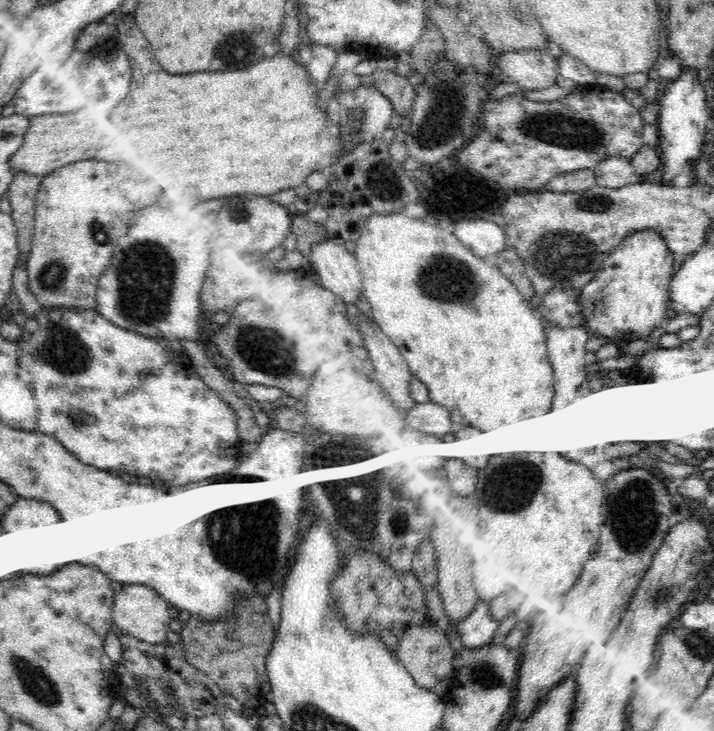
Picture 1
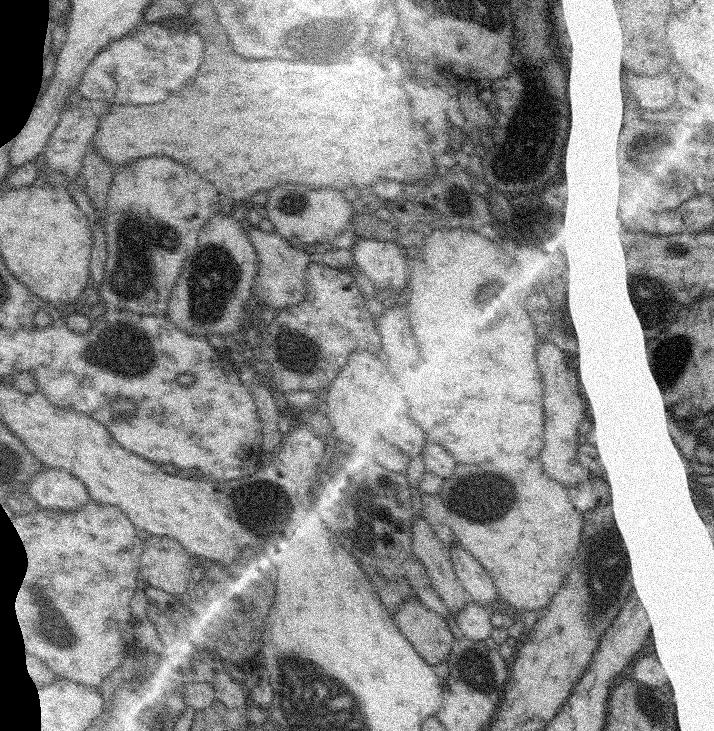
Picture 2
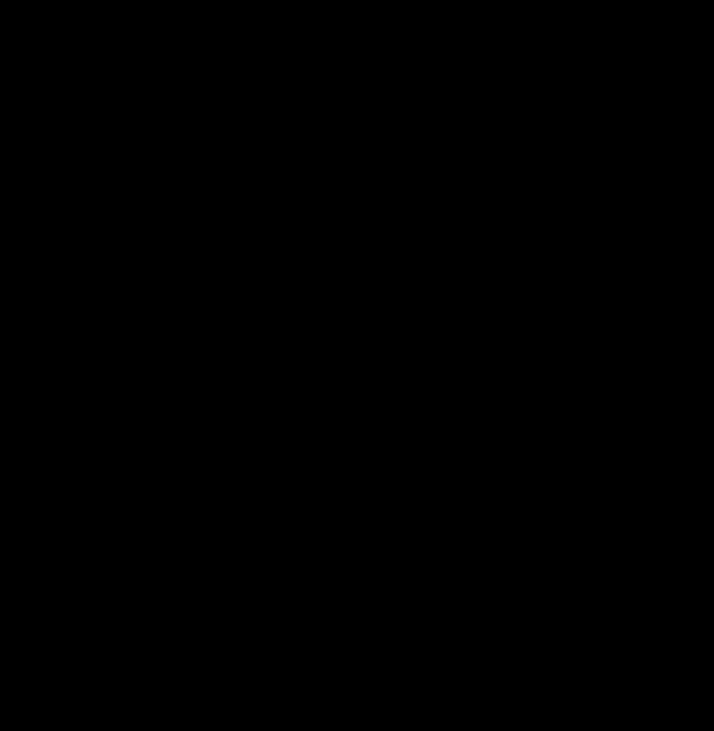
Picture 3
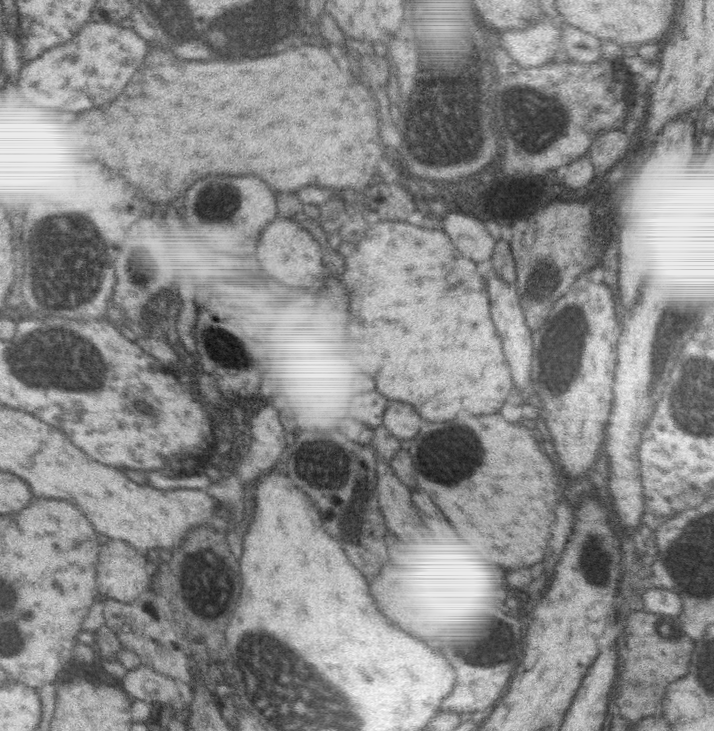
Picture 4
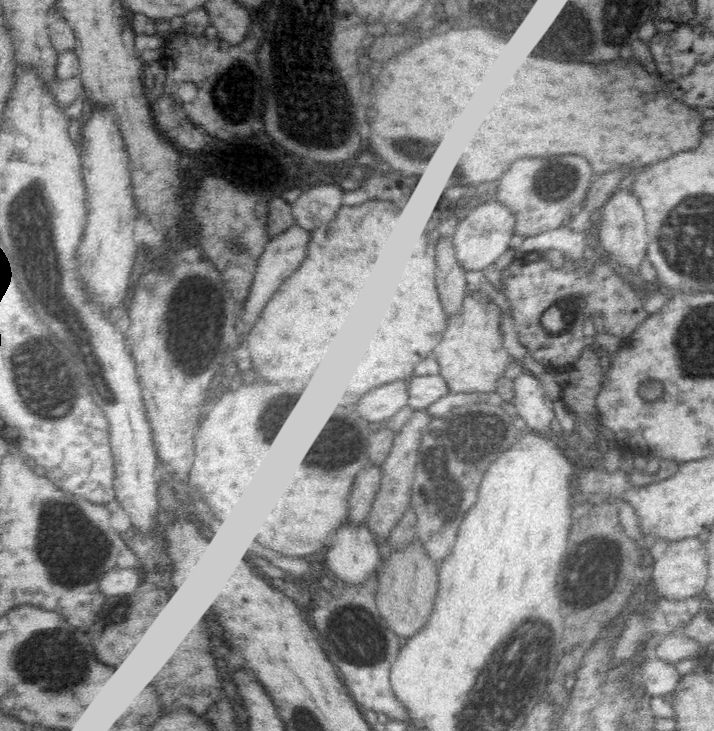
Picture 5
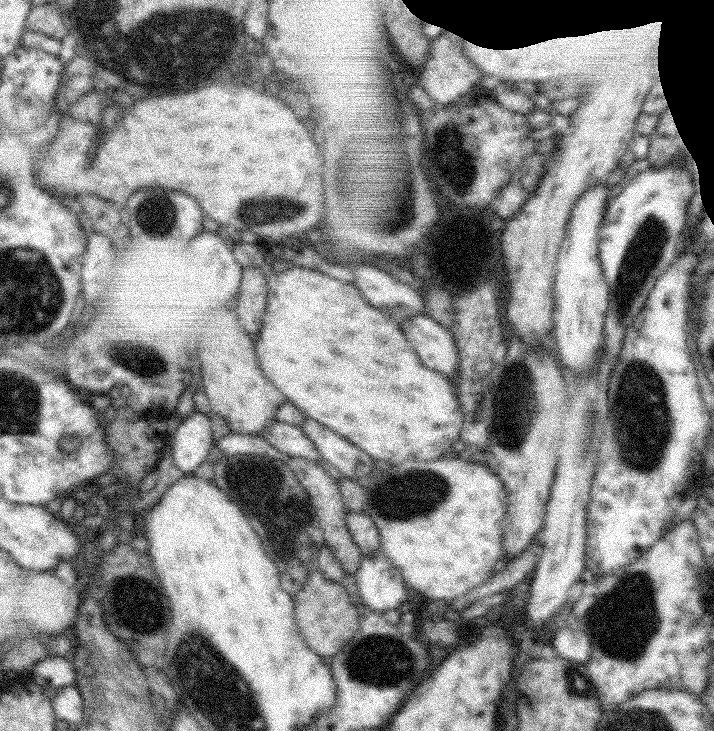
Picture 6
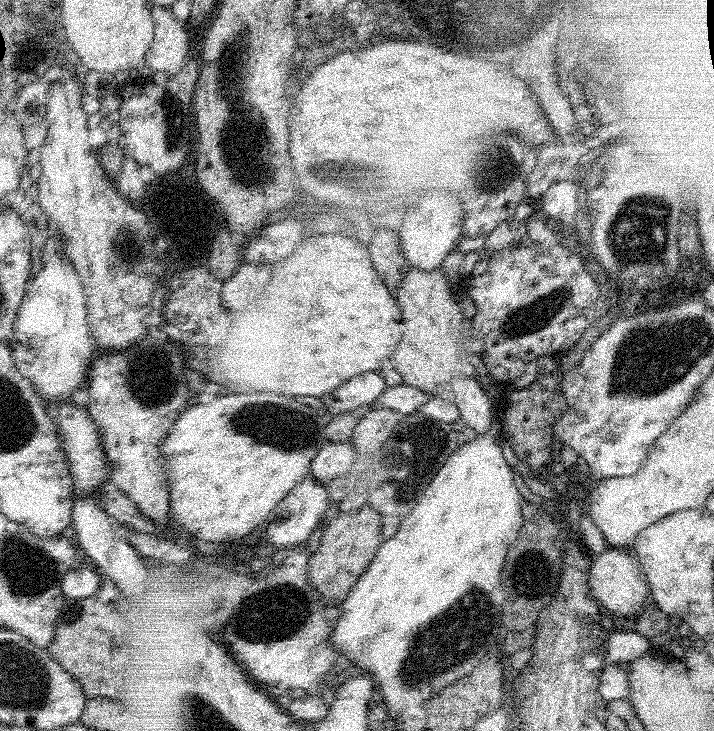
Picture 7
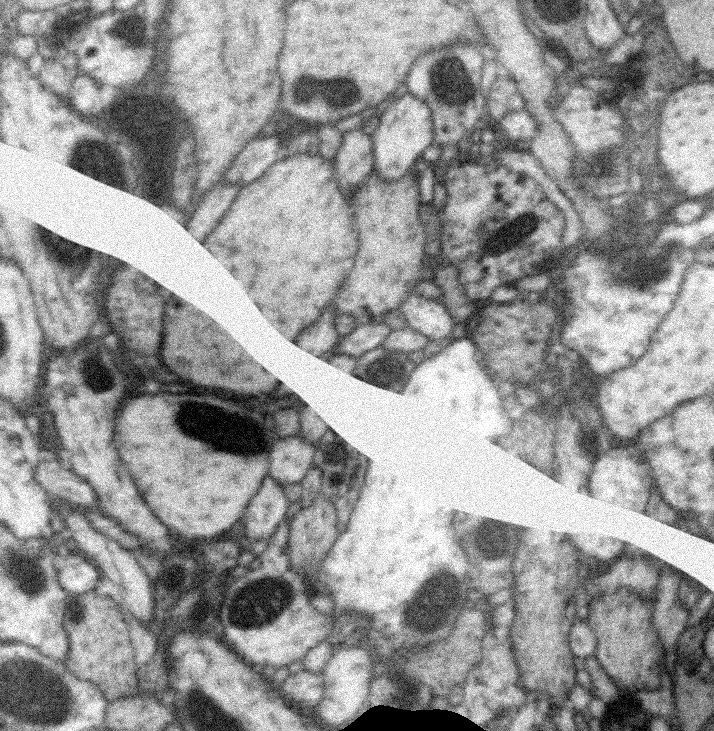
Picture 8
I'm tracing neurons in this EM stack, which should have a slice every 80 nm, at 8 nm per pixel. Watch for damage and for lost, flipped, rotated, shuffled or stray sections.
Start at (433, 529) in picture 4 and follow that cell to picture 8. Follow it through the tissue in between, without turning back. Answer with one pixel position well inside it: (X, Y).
(291, 459)

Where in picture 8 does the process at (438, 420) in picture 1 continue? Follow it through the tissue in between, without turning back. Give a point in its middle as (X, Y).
(369, 337)

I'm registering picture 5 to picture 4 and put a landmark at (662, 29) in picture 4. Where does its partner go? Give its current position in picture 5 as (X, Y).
(130, 5)

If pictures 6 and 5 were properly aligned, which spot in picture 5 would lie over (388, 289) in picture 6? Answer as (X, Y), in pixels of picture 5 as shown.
(320, 201)

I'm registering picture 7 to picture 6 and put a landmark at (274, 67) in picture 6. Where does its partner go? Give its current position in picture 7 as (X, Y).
(343, 28)

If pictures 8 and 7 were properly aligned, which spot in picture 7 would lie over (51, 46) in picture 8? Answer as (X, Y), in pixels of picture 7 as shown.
(107, 108)

